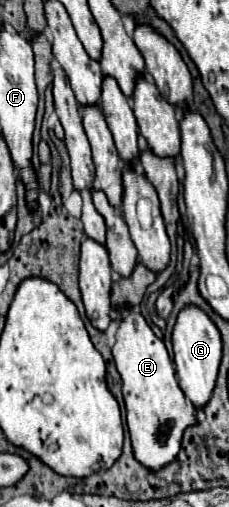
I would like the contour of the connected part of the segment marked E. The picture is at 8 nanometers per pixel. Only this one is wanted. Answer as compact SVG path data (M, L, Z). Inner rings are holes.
M127 311L123 315L123 321L117 329L117 341L113 345L113 359L123 379L123 401L127 411L127 427L131 433L133 455L149 471L159 471L159 467L167 467L167 463L175 461L181 449L183 431L189 425L197 423L195 409L191 403L187 403L177 383L175 367L169 359L165 343L155 337L141 313ZM165 425L171 425L171 429L165 439L159 439L159 429Z

